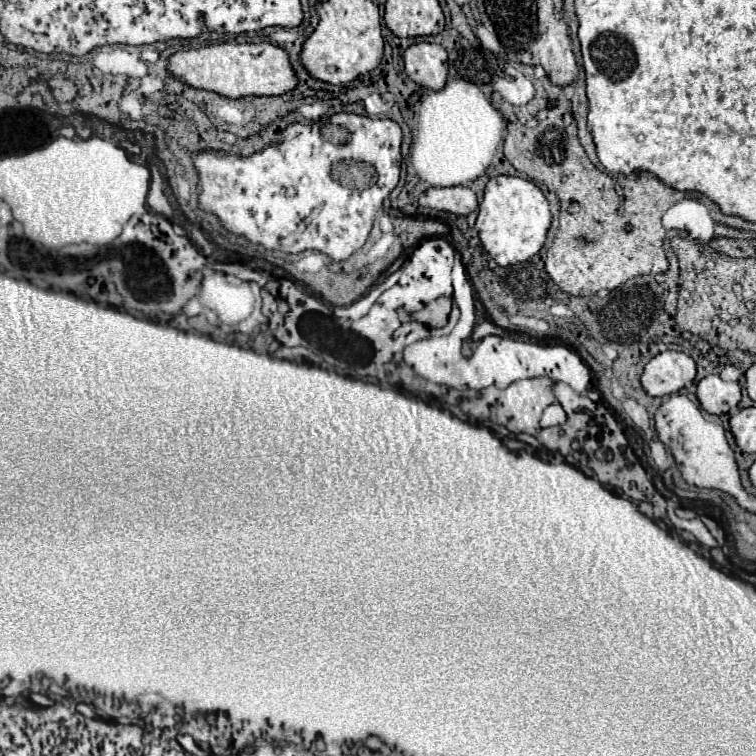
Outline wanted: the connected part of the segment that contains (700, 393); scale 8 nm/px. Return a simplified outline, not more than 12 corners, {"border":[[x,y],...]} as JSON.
{"border":[[707,375],[697,399],[711,415],[729,413],[741,401],[741,385]]}

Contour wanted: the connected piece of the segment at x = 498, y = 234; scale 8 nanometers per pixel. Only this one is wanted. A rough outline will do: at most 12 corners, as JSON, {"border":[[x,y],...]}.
{"border":[[489,179],[475,229],[507,267],[531,259],[551,225],[533,181]]}

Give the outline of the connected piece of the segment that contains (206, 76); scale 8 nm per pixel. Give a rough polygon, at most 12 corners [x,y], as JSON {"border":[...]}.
{"border":[[221,43],[171,55],[191,87],[231,99],[299,85],[287,51]]}

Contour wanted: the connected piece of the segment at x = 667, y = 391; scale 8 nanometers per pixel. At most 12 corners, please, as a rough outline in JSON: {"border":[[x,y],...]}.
{"border":[[663,351],[643,371],[653,397],[681,391],[695,379],[687,353]]}

